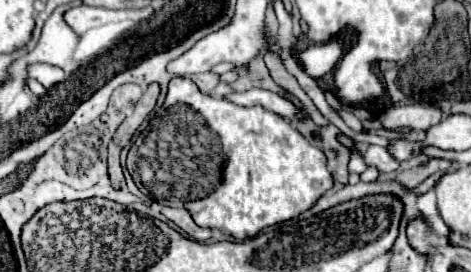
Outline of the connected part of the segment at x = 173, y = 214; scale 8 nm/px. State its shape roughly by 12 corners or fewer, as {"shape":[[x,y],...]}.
{"shape":[[162,207],[172,223],[196,241],[212,237],[210,229],[198,227],[186,209]]}

